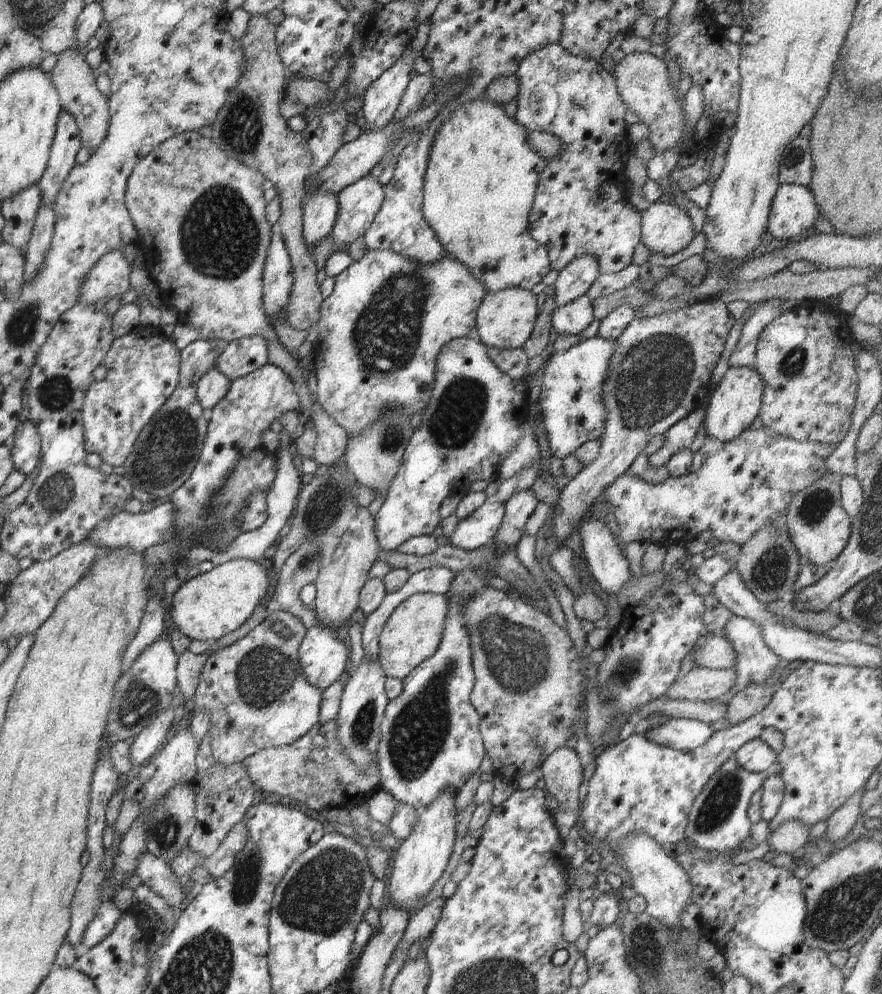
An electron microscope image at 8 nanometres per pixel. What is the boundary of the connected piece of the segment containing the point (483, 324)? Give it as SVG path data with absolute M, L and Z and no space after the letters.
M508 287L495 293L486 293L477 310L475 336L485 345L499 350L521 348L530 338L538 316L535 294L520 287Z

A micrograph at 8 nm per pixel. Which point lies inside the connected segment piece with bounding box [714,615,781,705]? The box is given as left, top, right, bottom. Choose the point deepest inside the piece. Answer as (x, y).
(756, 663)

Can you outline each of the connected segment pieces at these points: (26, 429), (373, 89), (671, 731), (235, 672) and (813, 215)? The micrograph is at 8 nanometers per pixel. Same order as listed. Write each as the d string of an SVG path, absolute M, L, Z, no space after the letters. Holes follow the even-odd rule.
M24 421L13 440L10 449L14 469L27 476L36 470L40 460L41 438L36 425L32 421Z
M415 53L397 60L365 90L362 112L366 118L362 130L376 132L386 128L393 120L394 112L400 104L402 95L409 83Z
M667 719L658 727L649 728L644 735L654 744L664 745L677 751L691 751L702 746L714 731L708 723L694 719Z
M284 610L273 611L246 636L210 655L202 669L201 679L193 698L193 711L209 716L207 734L217 763L226 766L238 764L262 749L291 745L308 734L308 731L319 722L323 691L307 681L297 660L299 646L306 633L305 624L292 616L292 613ZM275 622L281 622L288 629L291 634L290 640L272 631Z
M779 184L772 201L767 230L774 239L794 241L813 231L819 216L819 208L809 187Z

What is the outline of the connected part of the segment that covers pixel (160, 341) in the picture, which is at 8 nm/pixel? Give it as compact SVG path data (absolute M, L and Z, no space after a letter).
M144 327L132 329L127 335L114 339L108 352L104 355L102 366L107 374L103 380L92 381L85 392L82 405L85 449L87 453L94 452L101 456L104 462L116 468L122 466L133 451L134 443L140 431L151 421L152 416L168 400L176 390L180 380L180 353L174 341L160 327Z

